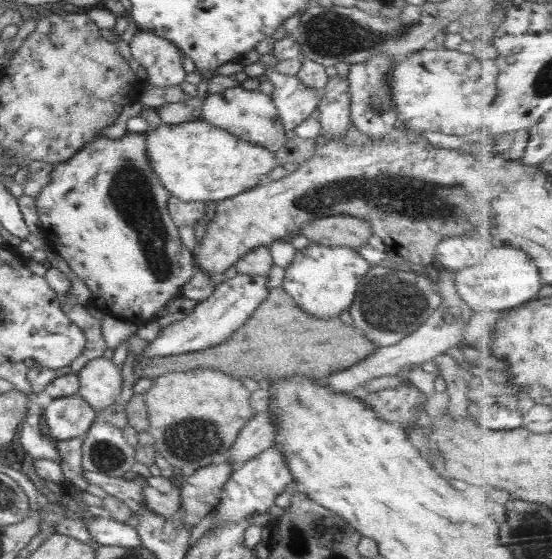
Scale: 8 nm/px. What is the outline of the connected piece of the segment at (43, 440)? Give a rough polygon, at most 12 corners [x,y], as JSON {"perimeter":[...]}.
{"perimeter":[[37,414],[21,419],[17,435],[33,459],[61,464],[55,440],[43,435]]}

